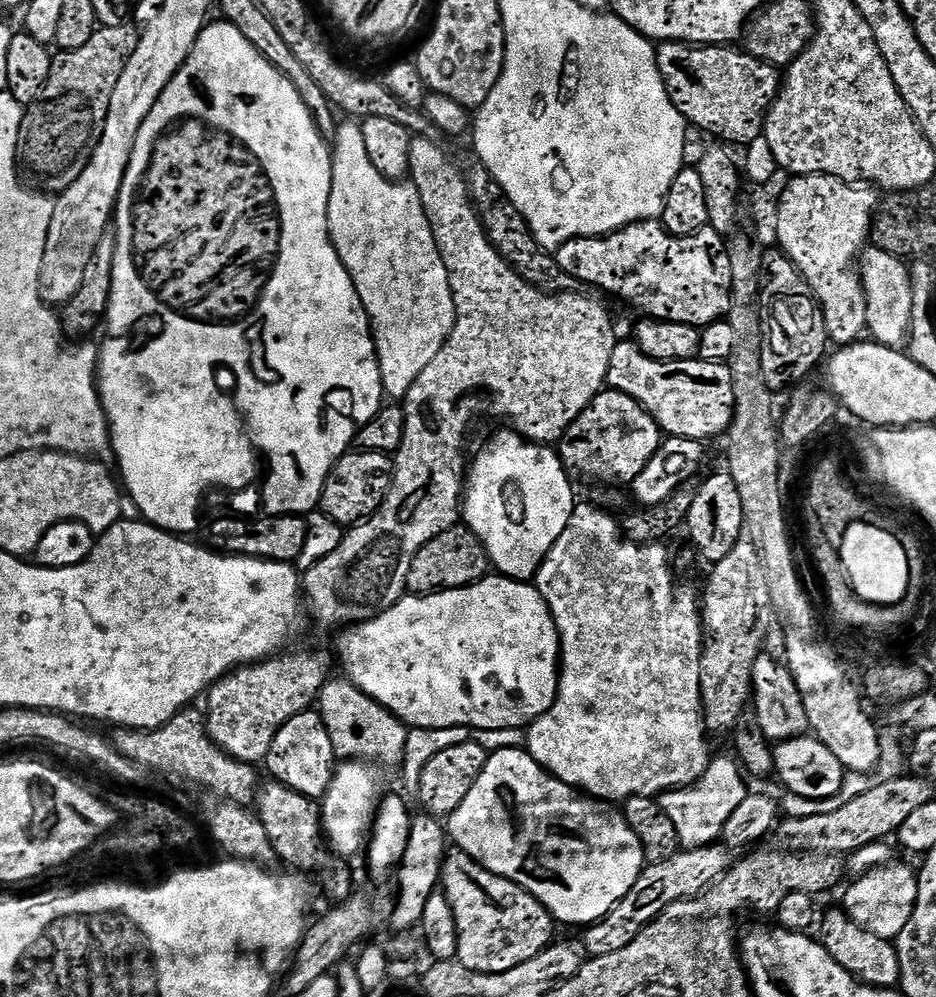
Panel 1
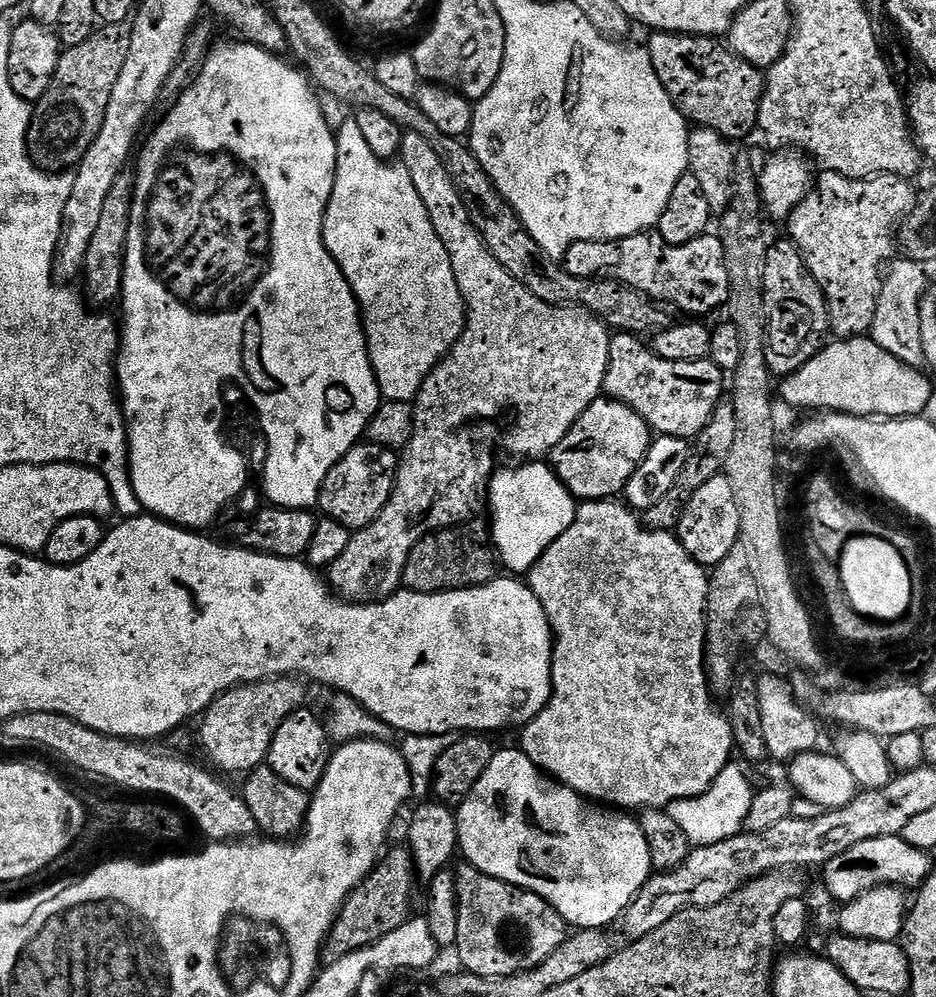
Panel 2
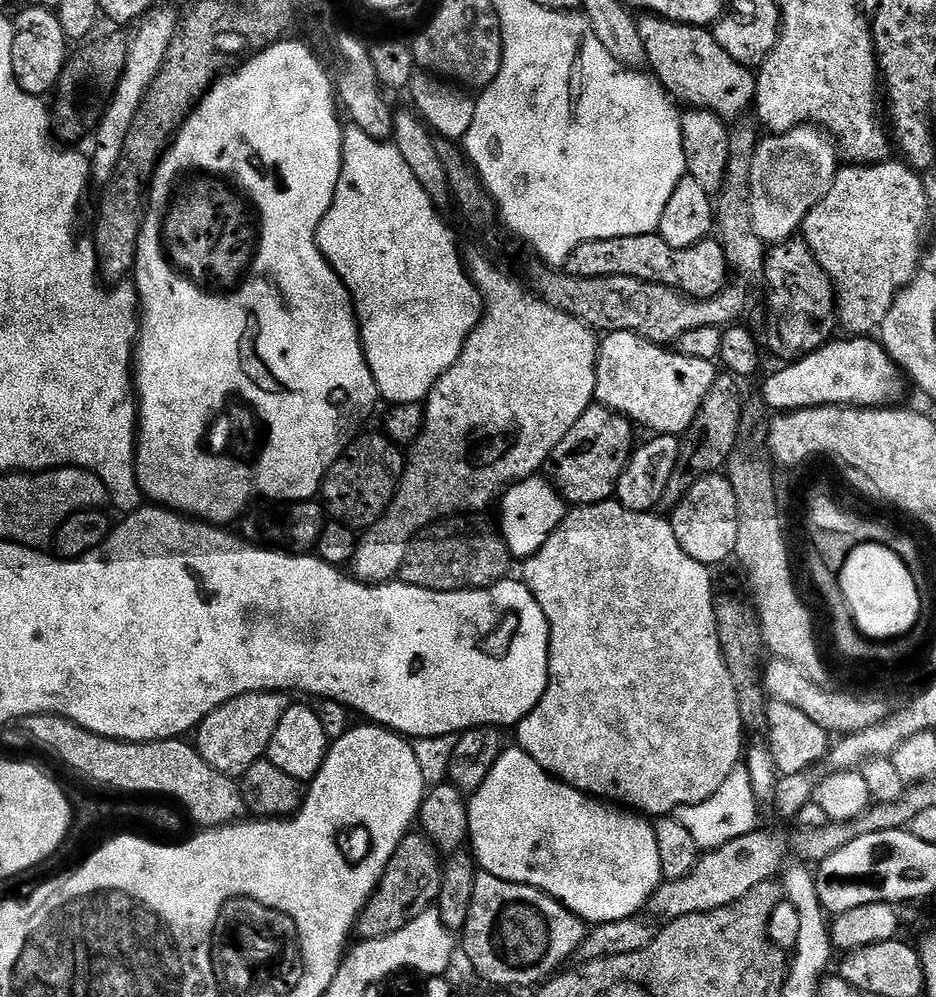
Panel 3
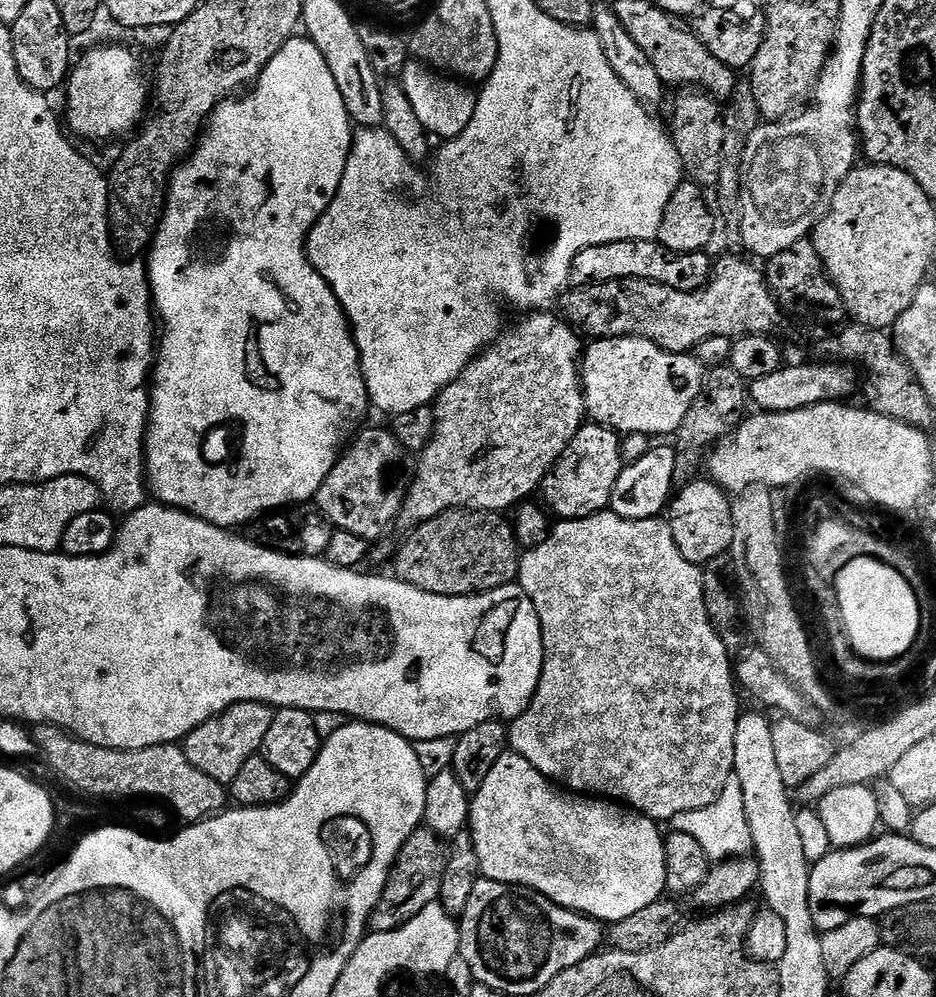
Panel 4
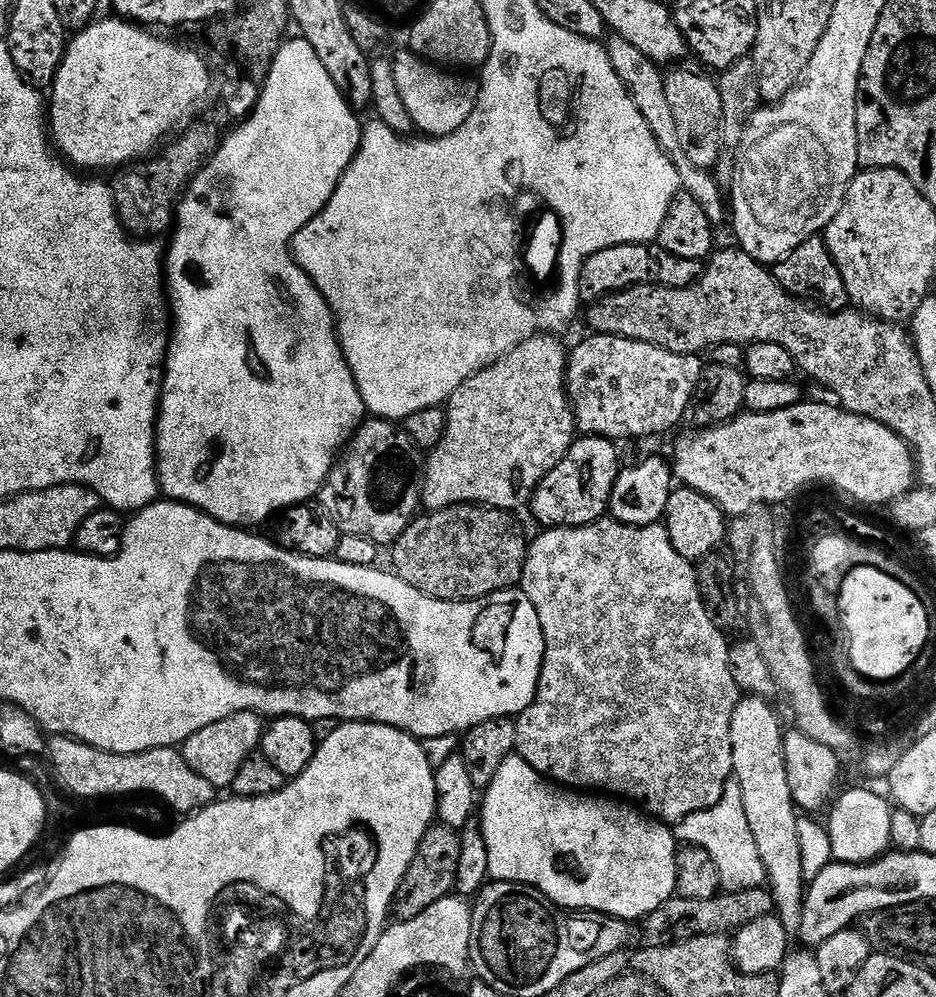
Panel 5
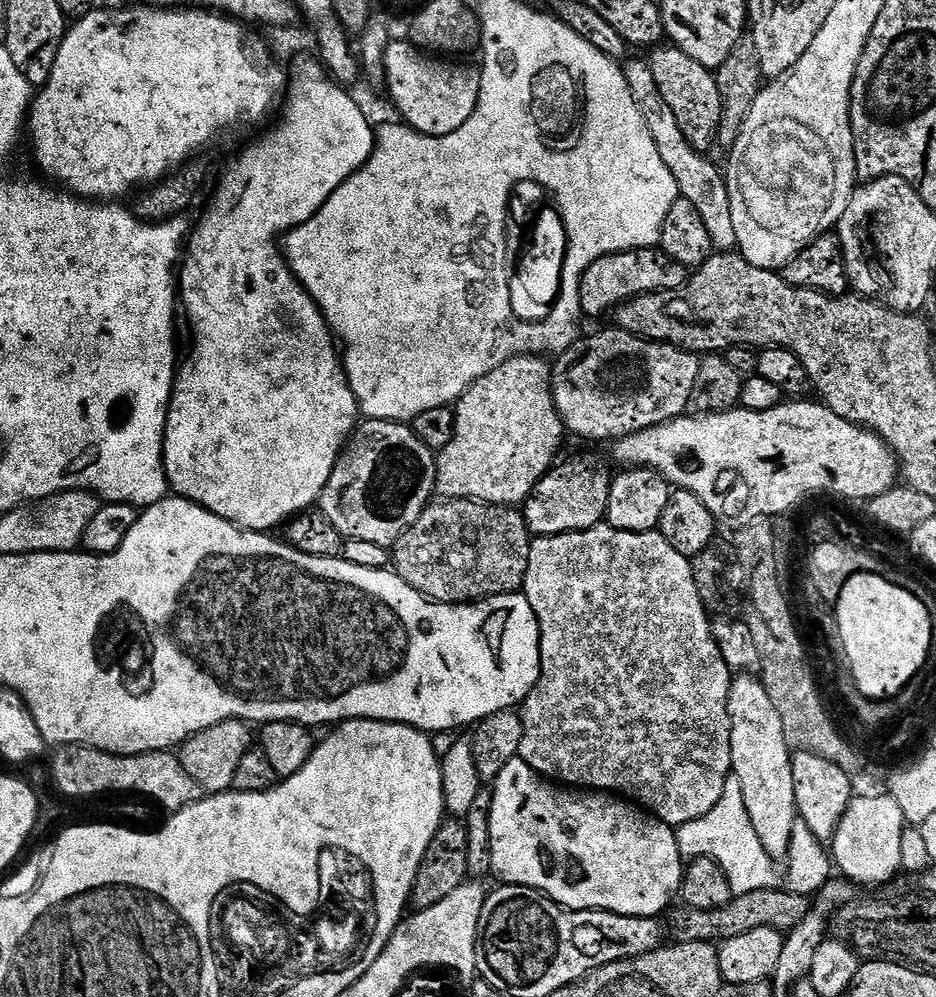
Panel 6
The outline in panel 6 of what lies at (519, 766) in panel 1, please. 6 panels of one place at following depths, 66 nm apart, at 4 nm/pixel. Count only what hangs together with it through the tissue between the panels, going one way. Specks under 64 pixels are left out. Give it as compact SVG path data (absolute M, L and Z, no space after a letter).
M519 758L506 762L502 774L498 774L498 778L491 785L491 790L490 854L492 855L492 870L495 879L500 879L500 882L538 890L551 898L555 904L561 904L564 908L572 909L573 912L617 912L619 916L651 916L656 918L667 913L673 903L671 900L677 899L680 883L684 881L686 860L678 850L676 828L671 824L662 822L651 812L615 794L595 790L577 790L571 786L561 786L538 775L526 761Z

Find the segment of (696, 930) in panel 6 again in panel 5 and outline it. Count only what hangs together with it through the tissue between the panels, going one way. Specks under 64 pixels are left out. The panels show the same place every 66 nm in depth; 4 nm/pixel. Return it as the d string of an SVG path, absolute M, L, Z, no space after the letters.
M767 887L728 892L703 900L682 898L677 894L671 900L662 902L662 906L658 906L658 910L654 910L648 916L643 917L643 943L650 948L661 948L678 942L686 942L690 938L698 938L699 936L735 934L739 932L740 928L756 918L760 918L762 915L770 915L773 912L772 894Z

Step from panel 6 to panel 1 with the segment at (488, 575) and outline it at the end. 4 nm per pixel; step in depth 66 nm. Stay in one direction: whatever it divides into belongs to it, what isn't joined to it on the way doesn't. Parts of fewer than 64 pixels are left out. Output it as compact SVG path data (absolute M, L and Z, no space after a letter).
M457 526L438 534L410 562L408 592L418 596L429 596L432 592L445 592L455 588L469 588L489 575L490 561L484 544L474 535L471 528Z

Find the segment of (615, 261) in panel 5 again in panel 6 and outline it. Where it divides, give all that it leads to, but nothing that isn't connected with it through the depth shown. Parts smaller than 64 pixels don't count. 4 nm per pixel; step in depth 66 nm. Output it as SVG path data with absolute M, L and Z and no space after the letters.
M659 246L654 248L631 248L625 252L615 252L598 258L580 276L580 310L585 317L604 316L619 308L620 305L635 299L636 296L650 295L654 292L676 291L683 288L690 279L690 270L682 262L674 262L670 254L663 252Z

